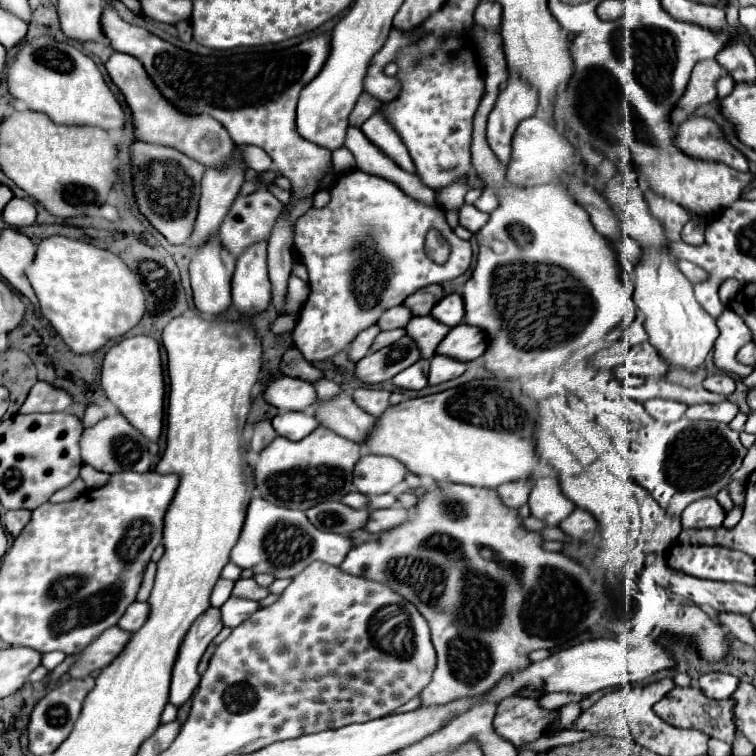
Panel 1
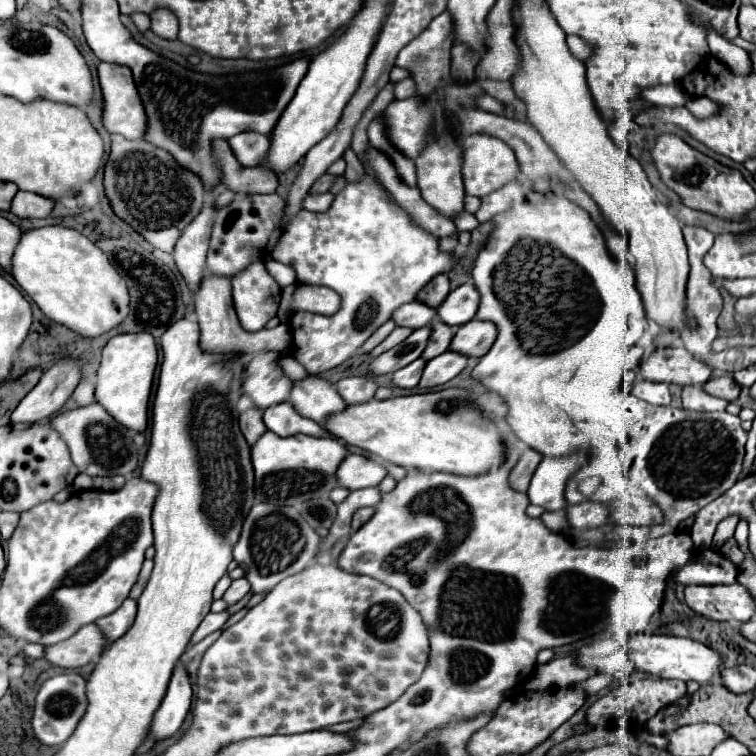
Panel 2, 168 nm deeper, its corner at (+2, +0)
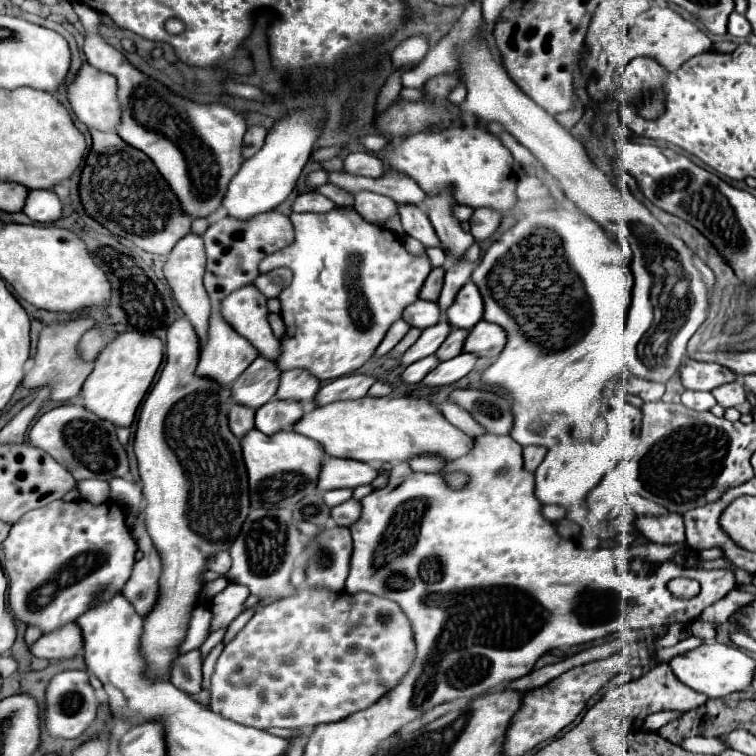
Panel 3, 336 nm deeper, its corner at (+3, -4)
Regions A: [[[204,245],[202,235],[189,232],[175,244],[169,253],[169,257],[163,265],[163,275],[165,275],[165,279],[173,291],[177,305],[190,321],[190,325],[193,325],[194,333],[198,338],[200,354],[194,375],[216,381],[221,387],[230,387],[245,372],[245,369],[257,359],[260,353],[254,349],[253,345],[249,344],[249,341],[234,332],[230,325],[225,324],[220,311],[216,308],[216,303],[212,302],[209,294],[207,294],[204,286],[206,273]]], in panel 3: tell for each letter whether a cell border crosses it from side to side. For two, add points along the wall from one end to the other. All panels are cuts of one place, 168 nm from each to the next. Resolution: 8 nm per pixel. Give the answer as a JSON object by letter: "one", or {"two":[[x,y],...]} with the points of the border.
{"A":{"two":[[216,308],[208,318],[207,340],[202,350]]}}

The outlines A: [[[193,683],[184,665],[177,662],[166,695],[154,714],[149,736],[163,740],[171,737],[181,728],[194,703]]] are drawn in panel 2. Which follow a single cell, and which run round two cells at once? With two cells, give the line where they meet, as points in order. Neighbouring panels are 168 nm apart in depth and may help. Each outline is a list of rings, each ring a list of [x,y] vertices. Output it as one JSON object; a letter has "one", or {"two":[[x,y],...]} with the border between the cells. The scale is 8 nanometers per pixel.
{"A":"one"}

